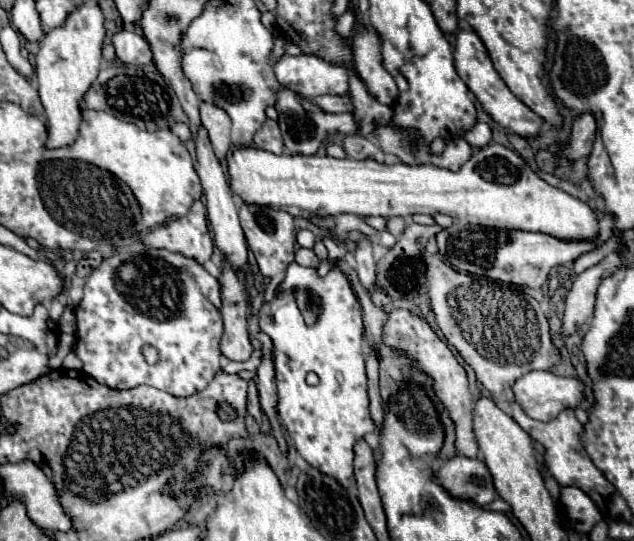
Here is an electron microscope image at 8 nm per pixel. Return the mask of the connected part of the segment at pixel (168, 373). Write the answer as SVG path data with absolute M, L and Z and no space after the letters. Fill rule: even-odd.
M133 249L117 253L97 267L87 285L77 315L75 353L83 361L83 371L101 385L111 389L131 389L137 385L153 385L175 397L189 397L209 385L219 371L219 337L223 335L221 321L220 284L201 263L181 253L167 249ZM151 345L159 353L159 361L149 365L143 357L143 347Z

